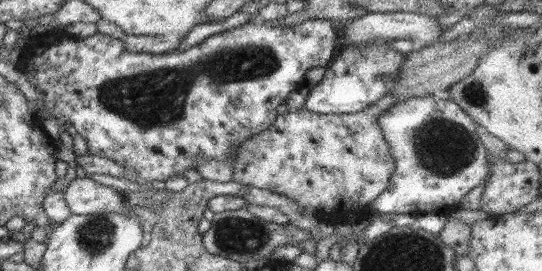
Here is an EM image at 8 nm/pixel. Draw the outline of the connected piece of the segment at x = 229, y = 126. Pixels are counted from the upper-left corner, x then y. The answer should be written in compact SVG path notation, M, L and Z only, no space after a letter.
M310 18L301 22L298 25L291 26L275 26L270 22L255 22L244 23L244 25L236 27L234 29L221 32L218 34L210 35L206 37L202 43L199 43L188 50L182 50L182 52L168 51L163 54L141 53L127 51L125 44L107 34L99 32L94 33L86 38L62 38L58 42L52 42L50 46L46 46L40 54L30 56L26 62L24 62L23 72L26 73L27 78L36 88L37 92L40 92L43 102L32 107L32 111L35 113L34 108L38 108L38 111L42 114L48 115L50 118L42 122L45 133L49 138L58 139L60 131L65 128L65 124L69 122L76 128L76 134L80 134L88 145L90 154L94 156L104 156L121 164L122 166L129 166L133 168L147 183L150 184L152 180L166 181L170 176L177 174L184 177L186 170L194 169L198 170L198 163L200 159L195 159L196 156L203 156L203 158L213 158L218 162L224 162L230 160L234 163L237 148L247 138L258 134L261 130L266 130L277 118L278 113L276 109L280 104L286 103L286 98L290 92L298 89L304 84L305 75L311 68L326 67L328 62L332 60L334 56L334 48L336 48L336 29L332 25L332 21L324 20L320 18Z

